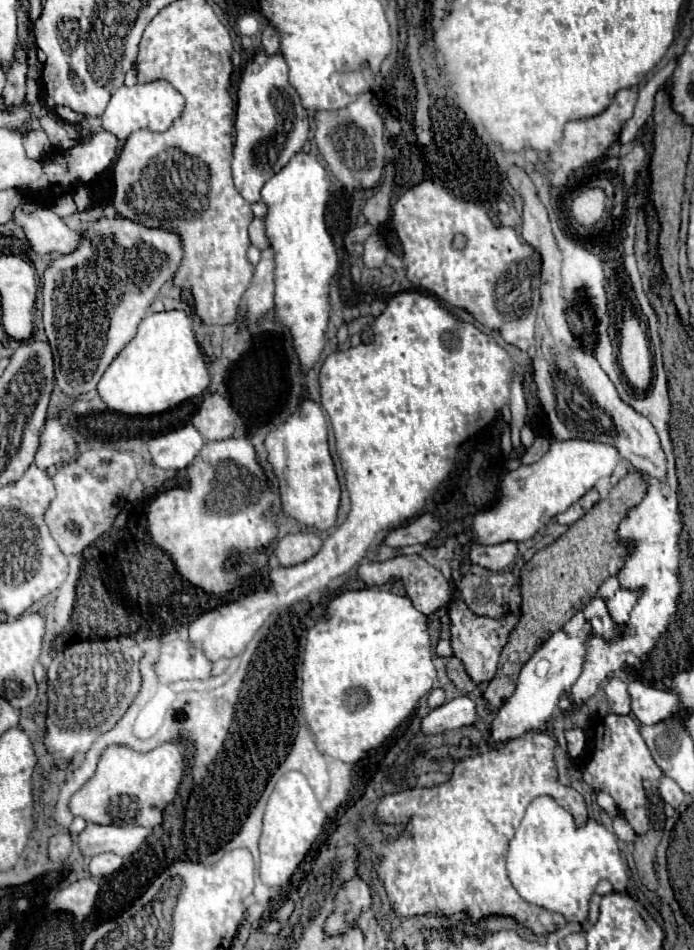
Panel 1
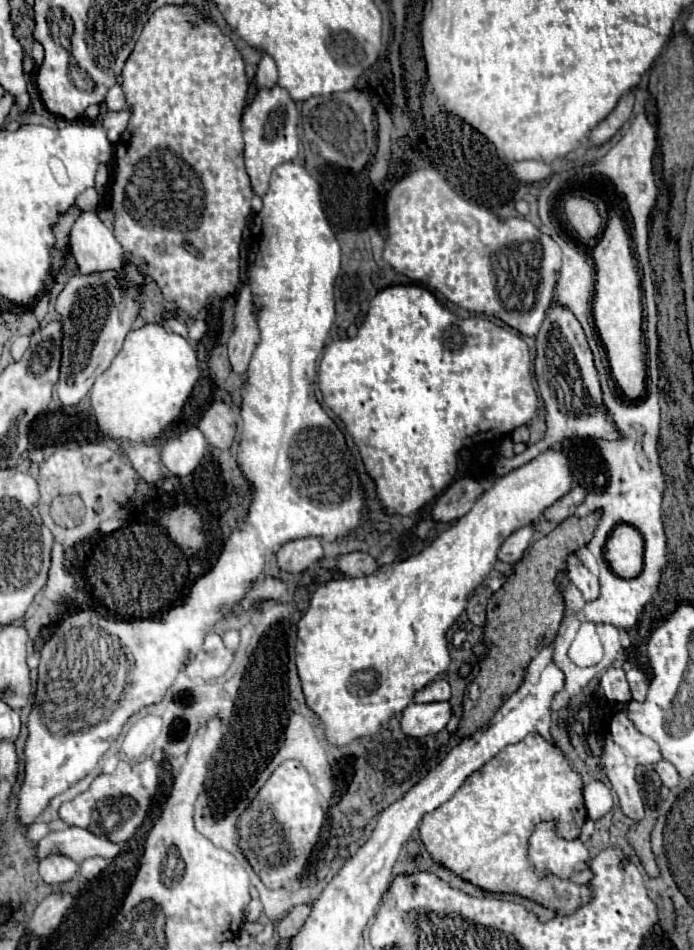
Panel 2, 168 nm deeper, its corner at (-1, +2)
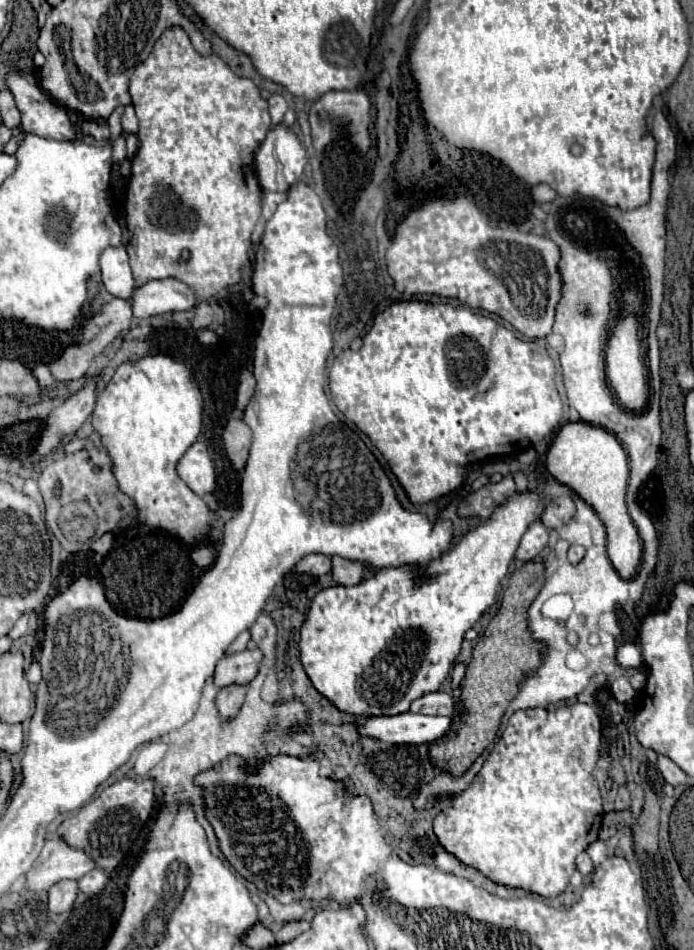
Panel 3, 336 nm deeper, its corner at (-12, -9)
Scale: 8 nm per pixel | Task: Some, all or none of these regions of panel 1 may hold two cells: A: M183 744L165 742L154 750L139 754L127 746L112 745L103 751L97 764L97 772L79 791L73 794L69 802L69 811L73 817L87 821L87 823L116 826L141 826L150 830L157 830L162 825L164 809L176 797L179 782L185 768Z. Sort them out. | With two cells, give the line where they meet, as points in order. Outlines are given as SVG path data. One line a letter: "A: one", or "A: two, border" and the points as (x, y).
A: one

